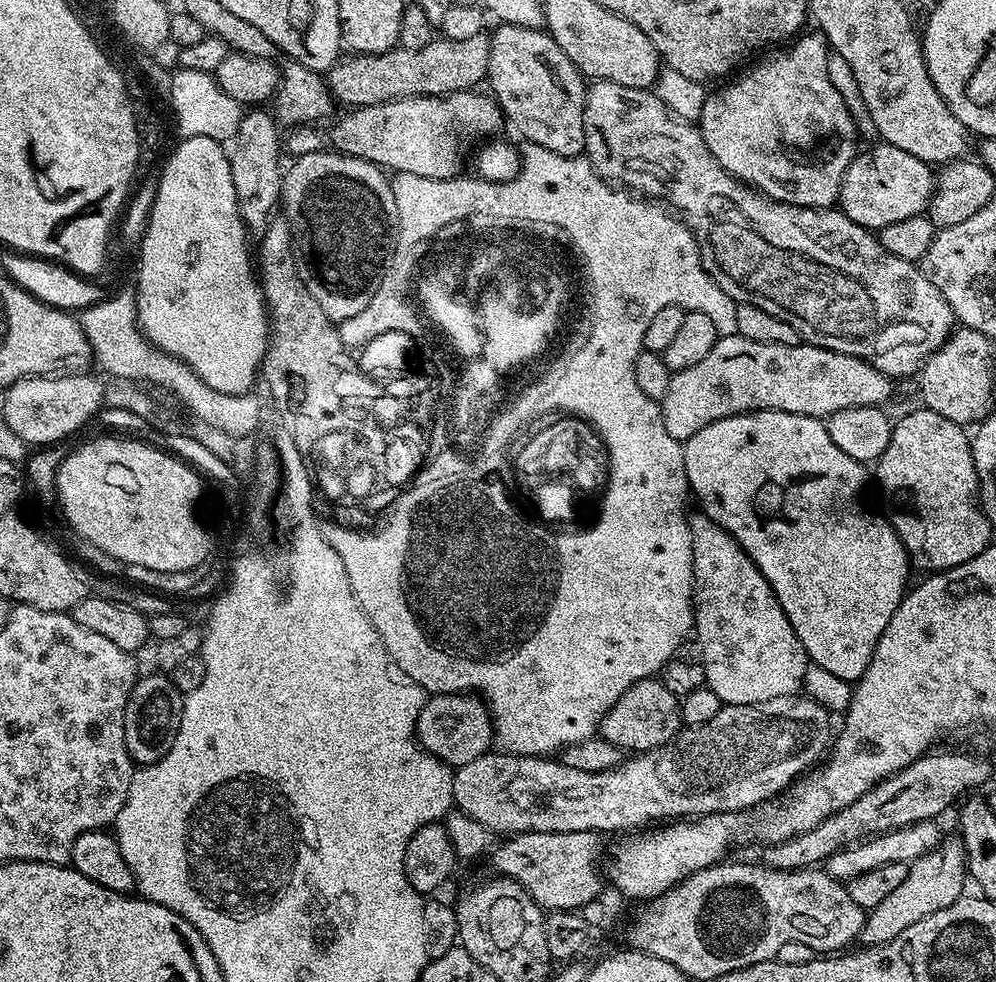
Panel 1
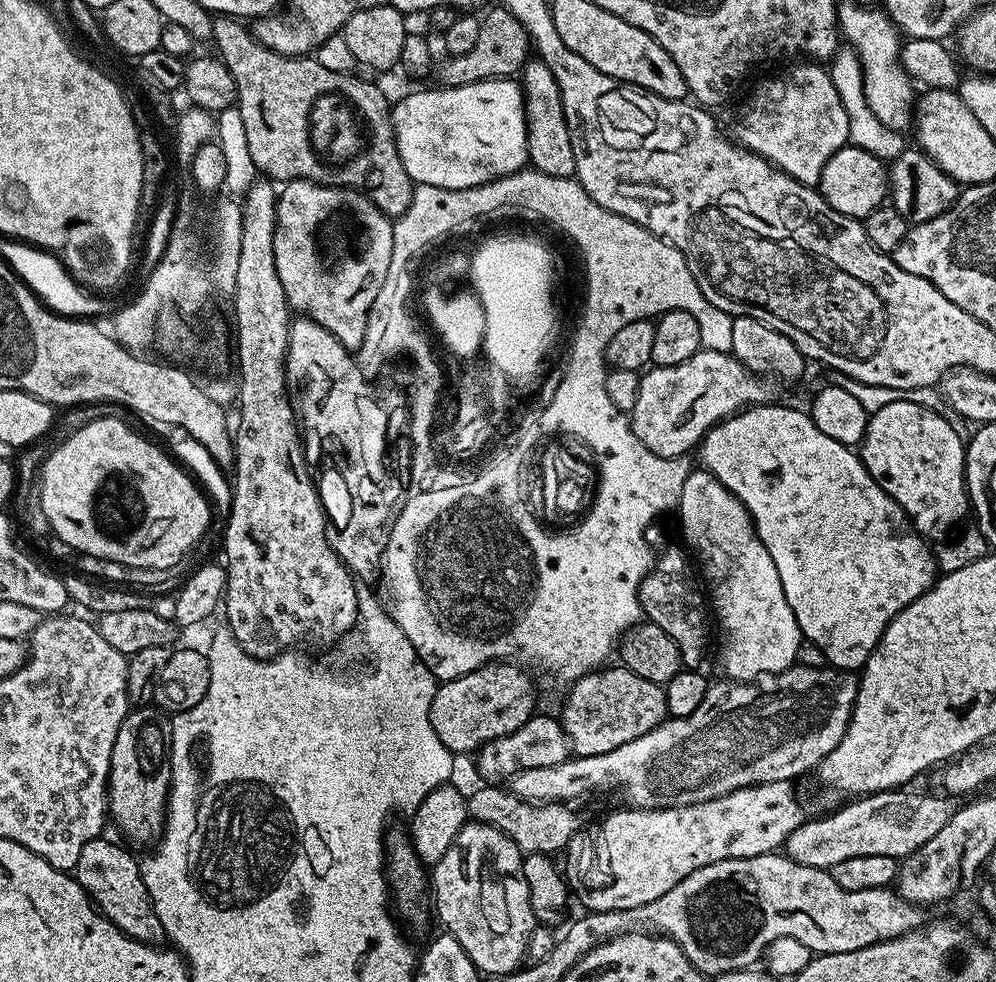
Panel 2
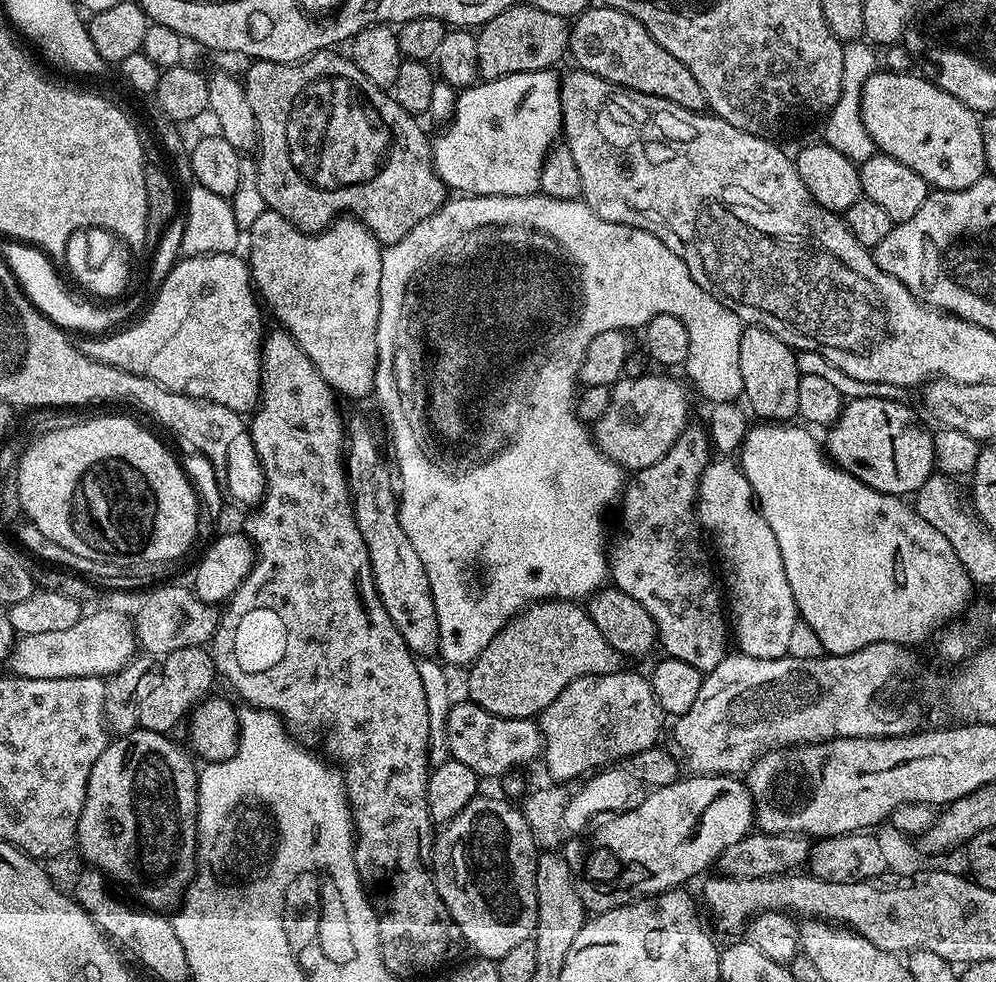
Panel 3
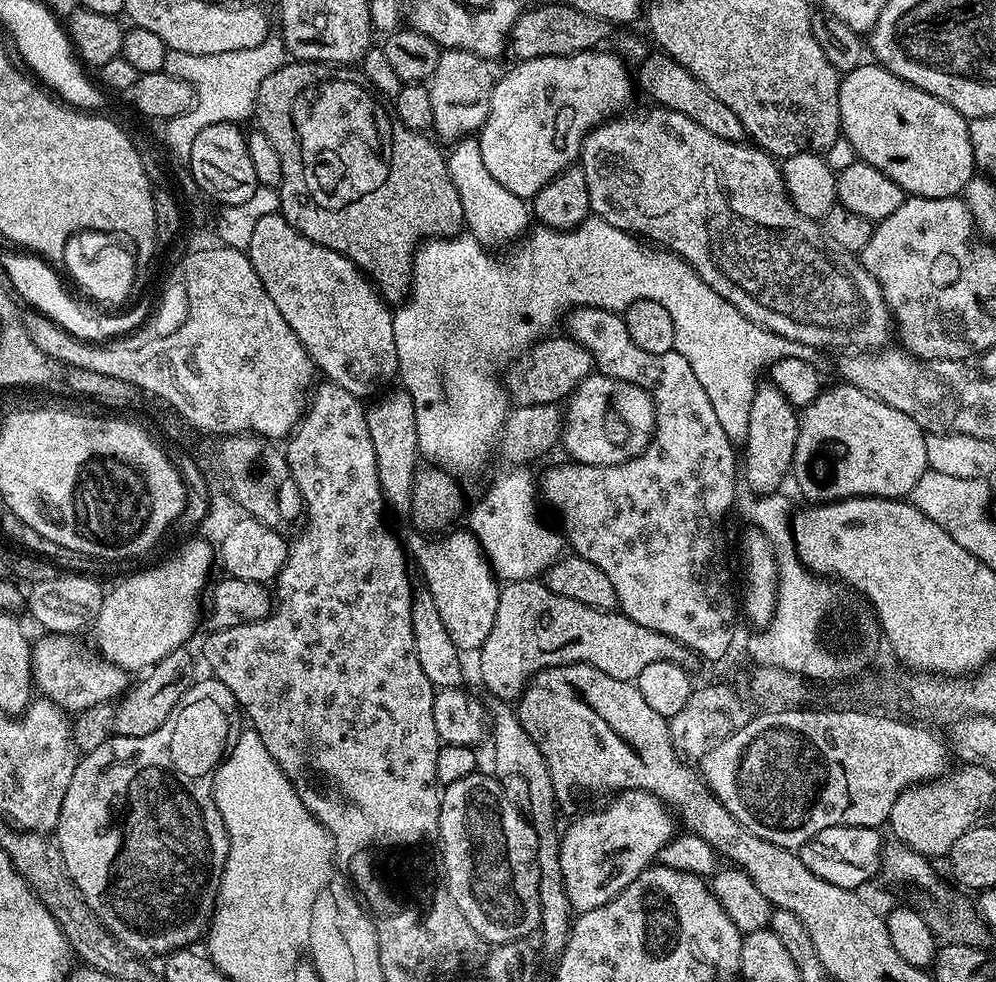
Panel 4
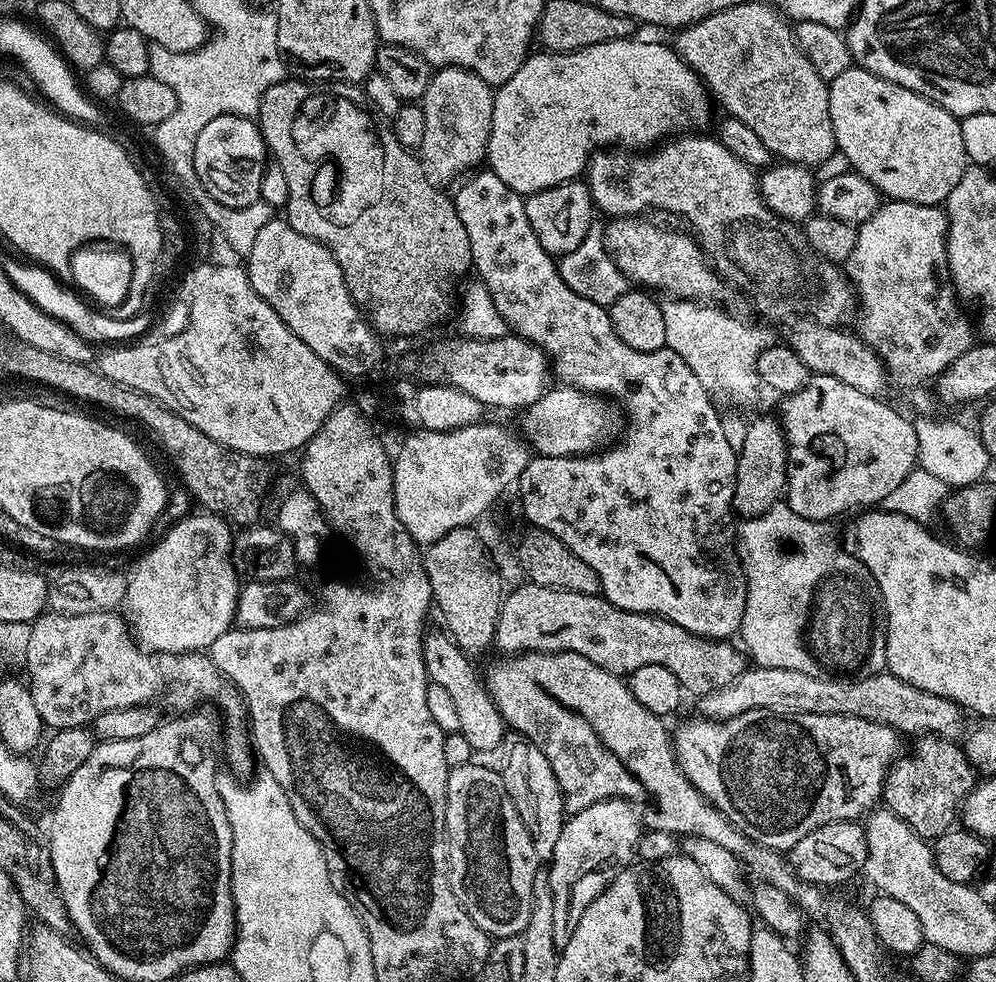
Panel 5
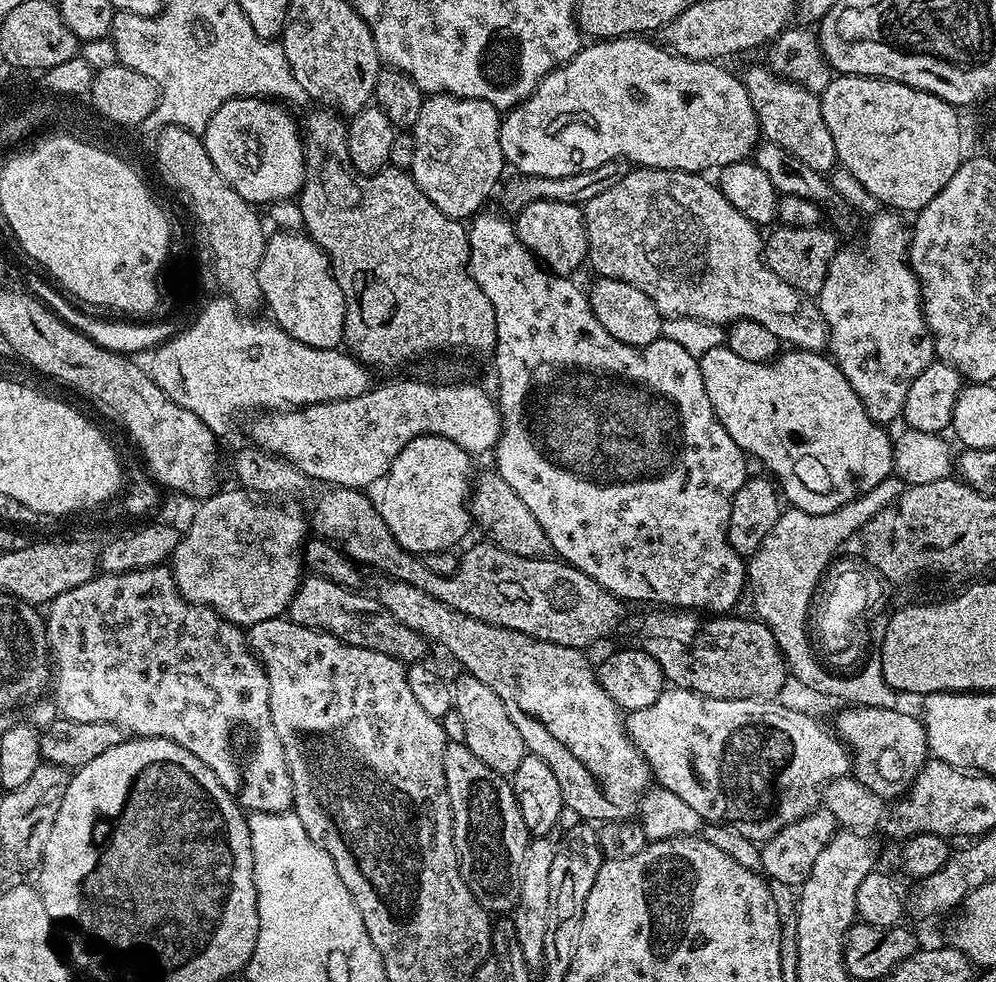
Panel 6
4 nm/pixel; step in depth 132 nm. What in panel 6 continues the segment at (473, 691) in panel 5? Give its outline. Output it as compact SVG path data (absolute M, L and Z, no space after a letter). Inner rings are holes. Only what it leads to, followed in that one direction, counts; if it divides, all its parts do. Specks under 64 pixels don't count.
M460 674L454 680L452 702L454 710L462 714L462 726L466 730L463 744L472 751L474 758L482 758L482 762L486 762L486 766L499 776L512 777L526 755L526 749L522 734L518 734L518 726L514 726L510 714L506 714L506 706L502 706L502 698L498 698L498 694L494 694L486 682L478 682L478 678Z

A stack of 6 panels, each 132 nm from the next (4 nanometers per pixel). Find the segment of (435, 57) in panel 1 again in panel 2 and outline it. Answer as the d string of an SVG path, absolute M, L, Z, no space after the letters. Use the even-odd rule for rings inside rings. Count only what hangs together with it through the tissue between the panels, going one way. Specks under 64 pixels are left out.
M496 6L496 8L490 9L488 13L483 13L477 44L466 54L449 56L439 65L439 83L446 88L461 88L462 86L470 86L479 80L512 78L523 69L529 59L528 32L504 7Z

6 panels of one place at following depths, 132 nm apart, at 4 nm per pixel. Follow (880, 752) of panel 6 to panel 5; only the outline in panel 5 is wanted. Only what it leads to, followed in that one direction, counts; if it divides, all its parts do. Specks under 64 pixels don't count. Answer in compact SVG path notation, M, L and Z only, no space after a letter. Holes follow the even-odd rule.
M924 734L912 748L912 753L901 755L888 771L884 783L883 803L905 820L909 826L928 842L953 831L955 822L962 812L966 797L978 783L972 773L972 764L964 757L959 743L945 740L942 736ZM921 739L921 740L920 740Z

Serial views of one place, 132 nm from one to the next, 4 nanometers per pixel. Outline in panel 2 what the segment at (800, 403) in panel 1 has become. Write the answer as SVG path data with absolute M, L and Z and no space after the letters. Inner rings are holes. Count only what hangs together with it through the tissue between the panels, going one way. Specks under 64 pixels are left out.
M701 348L678 366L652 366L641 375L630 423L636 437L654 454L684 458L715 424L743 409L769 403L773 396L768 384L731 352Z

